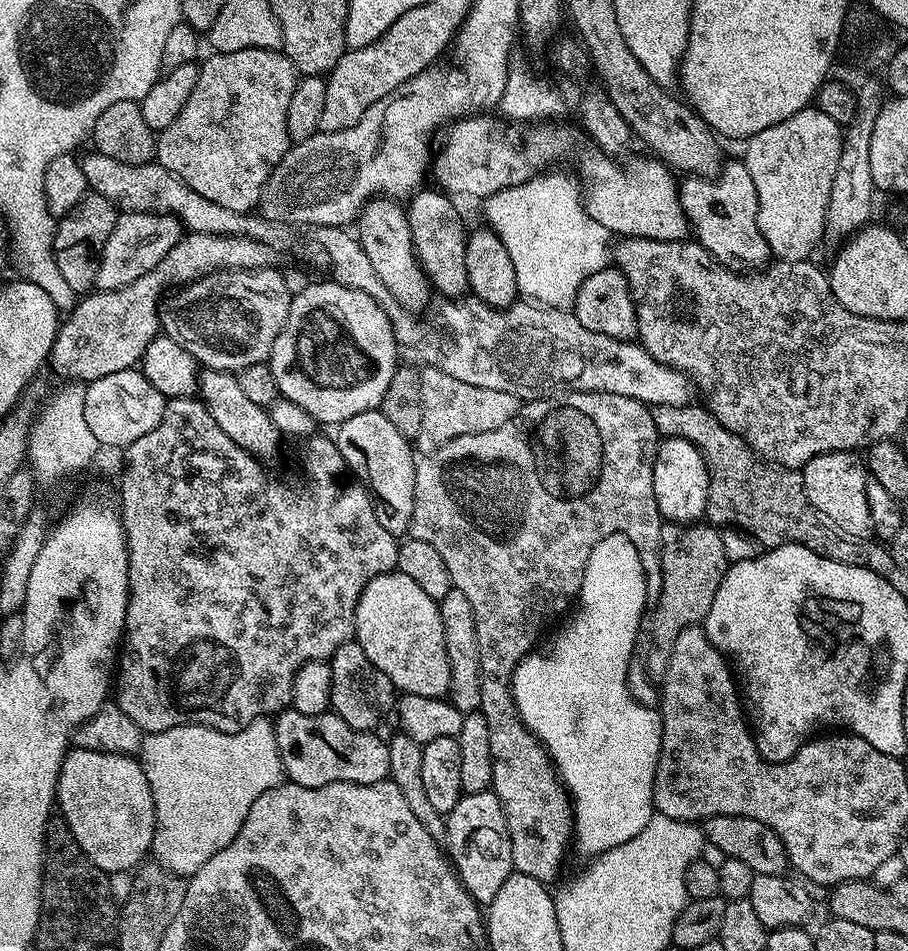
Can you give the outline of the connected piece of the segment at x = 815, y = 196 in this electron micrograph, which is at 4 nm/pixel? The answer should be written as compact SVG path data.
M815 106L806 107L786 118L786 122L766 126L766 130L748 137L748 149L742 153L742 159L746 170L750 170L750 178L754 178L758 202L756 221L766 238L769 253L776 260L807 260L813 255L811 252L822 244L826 206L830 202L830 186L834 186L834 170L838 170L838 154L842 154L843 137L842 126Z

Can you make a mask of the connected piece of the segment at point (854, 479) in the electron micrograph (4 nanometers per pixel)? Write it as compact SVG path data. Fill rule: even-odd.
M827 452L810 458L803 466L804 489L810 506L841 536L857 542L873 539L870 502L866 502L866 482L870 479L863 459L856 452Z

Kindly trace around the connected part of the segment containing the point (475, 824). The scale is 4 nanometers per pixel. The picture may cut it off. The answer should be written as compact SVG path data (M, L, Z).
M489 790L482 794L461 795L458 806L446 814L446 852L456 870L460 885L481 906L494 902L498 890L513 874L510 834L506 826L506 814L496 793Z

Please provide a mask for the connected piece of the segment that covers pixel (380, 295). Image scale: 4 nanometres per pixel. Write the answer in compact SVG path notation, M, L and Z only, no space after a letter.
M334 226L308 228L300 248L314 267L321 268L328 275L325 277L330 278L331 283L362 290L383 304L384 312L392 323L397 345L403 351L405 348L417 360L413 360L417 365L436 367L472 386L502 390L503 393L516 396L520 402L541 400L544 396L559 396L562 392L605 392L641 400L649 406L693 403L694 385L688 375L658 363L639 342L606 338L606 334L594 334L594 330L586 330L586 326L578 322L572 310L545 308L535 302L517 302L509 308L491 308L489 304L482 304L475 298L460 298L455 302L444 302L437 310L436 320L440 323L440 329L435 328L430 321L419 320L421 317L417 313L409 312L397 300L389 297L386 286L382 286L382 278L378 278L374 266L370 266L370 258L366 258L366 250L362 250L359 239L353 233L351 236L348 231L347 227Z

